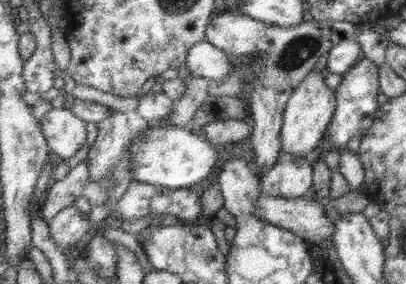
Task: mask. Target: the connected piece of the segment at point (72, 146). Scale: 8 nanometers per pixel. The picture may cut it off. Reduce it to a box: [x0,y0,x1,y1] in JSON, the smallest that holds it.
[42,104,87,161]

